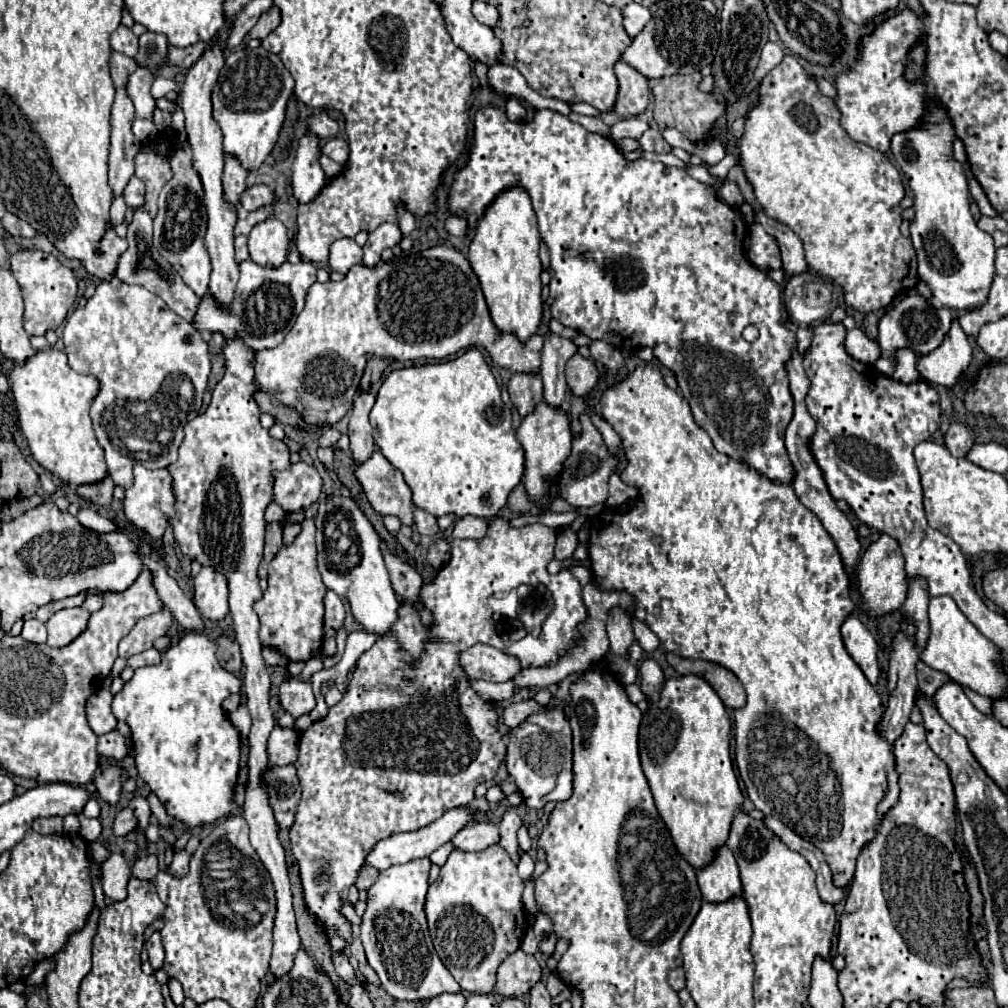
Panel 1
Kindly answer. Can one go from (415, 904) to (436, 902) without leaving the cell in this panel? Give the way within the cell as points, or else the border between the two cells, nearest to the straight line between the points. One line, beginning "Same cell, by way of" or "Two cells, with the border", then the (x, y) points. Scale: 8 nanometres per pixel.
Two cells, with the border (430, 885), (425, 903), (430, 936), (432, 937), (437, 955), (455, 980)

